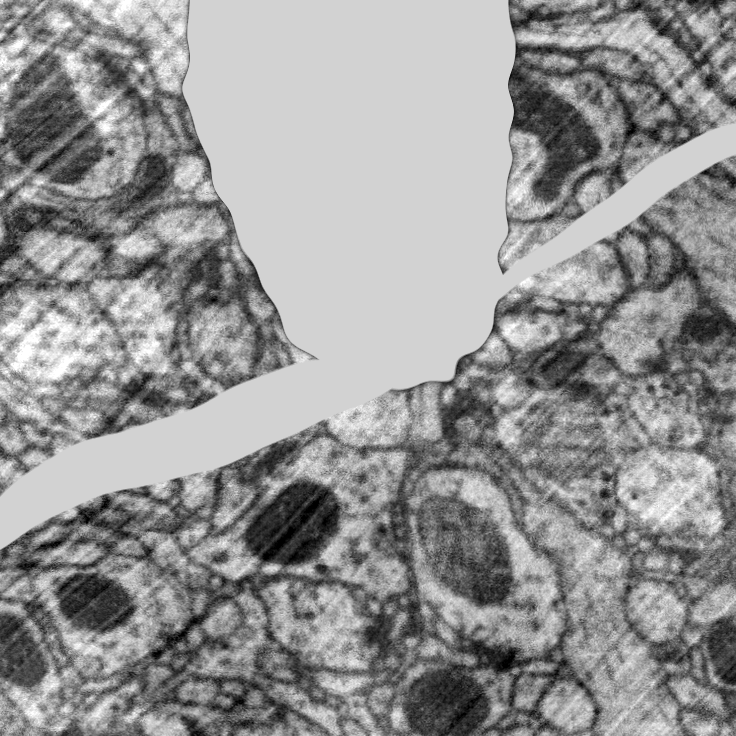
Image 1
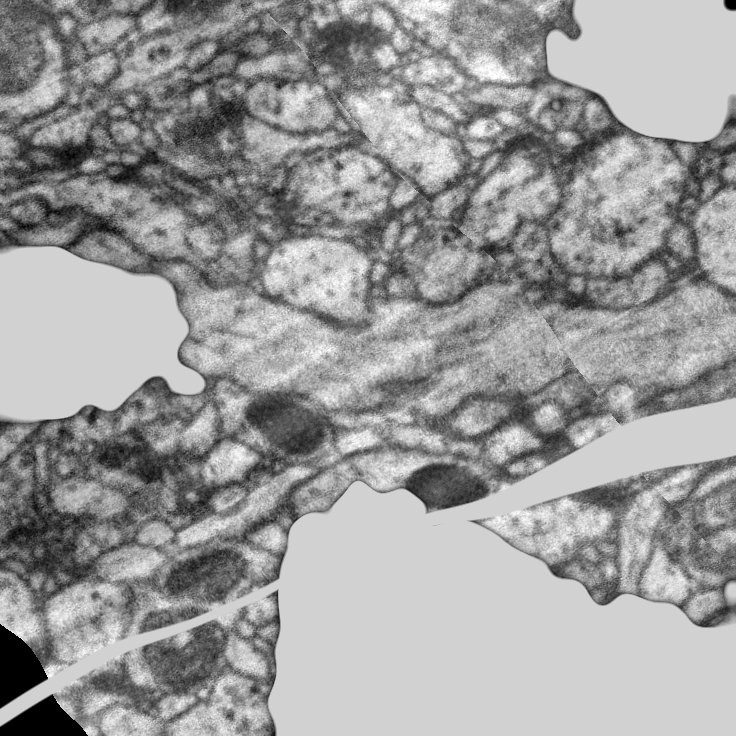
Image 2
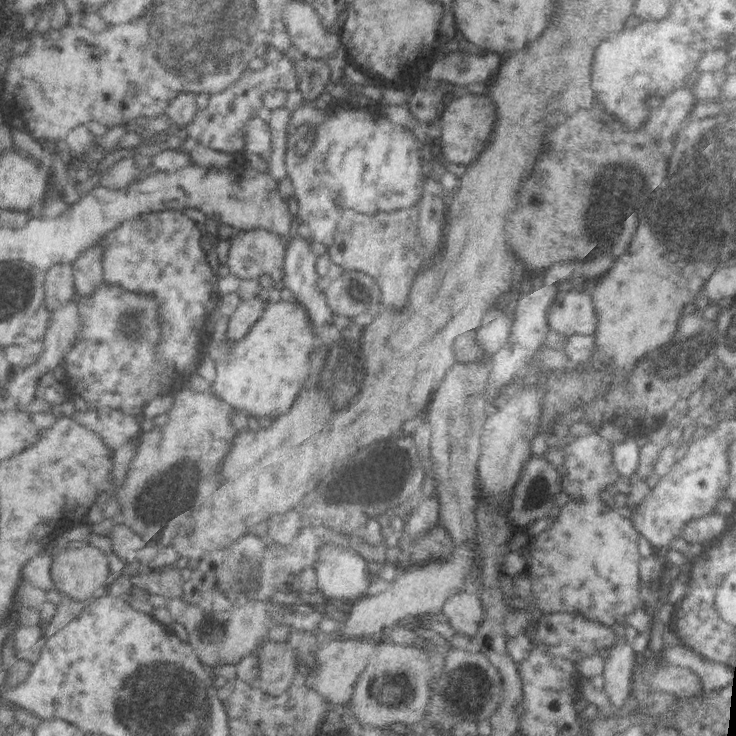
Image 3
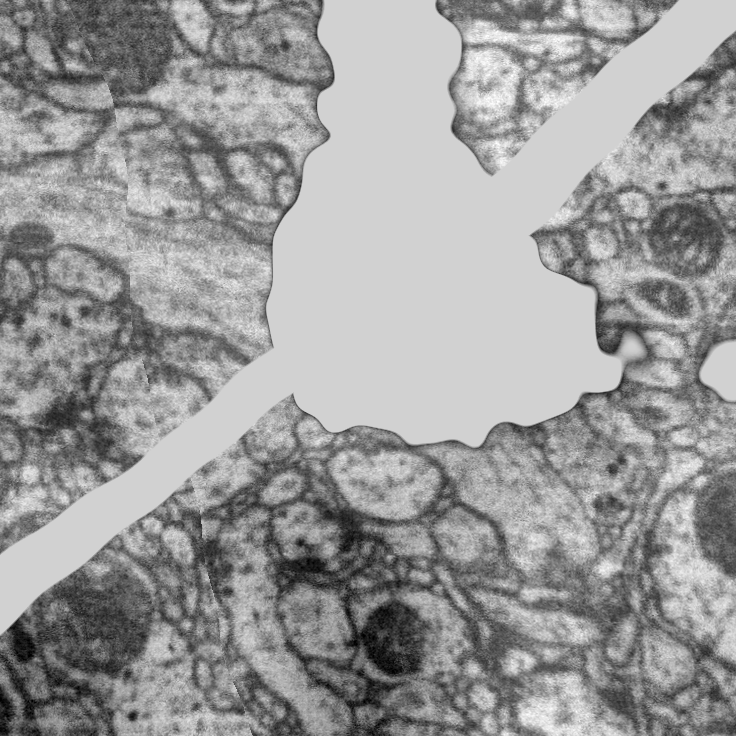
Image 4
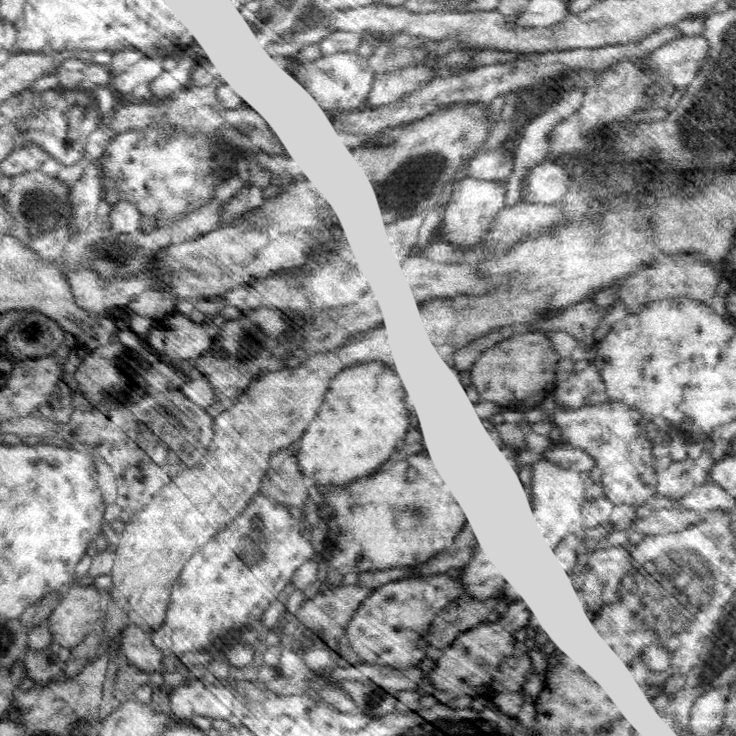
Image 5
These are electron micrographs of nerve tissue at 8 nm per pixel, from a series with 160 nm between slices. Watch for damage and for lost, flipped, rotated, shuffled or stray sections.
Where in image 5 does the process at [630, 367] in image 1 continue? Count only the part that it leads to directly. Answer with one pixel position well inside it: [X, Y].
[10, 278]

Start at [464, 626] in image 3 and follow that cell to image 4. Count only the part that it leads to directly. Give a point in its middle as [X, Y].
[599, 241]

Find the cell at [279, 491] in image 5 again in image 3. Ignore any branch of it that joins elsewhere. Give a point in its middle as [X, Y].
[166, 489]

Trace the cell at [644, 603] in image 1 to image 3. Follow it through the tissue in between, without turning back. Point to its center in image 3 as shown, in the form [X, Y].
[81, 572]

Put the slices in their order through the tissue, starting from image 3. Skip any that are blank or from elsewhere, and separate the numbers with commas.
3, 4, 2, 5, 1

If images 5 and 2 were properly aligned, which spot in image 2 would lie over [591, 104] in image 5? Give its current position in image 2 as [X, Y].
[650, 497]

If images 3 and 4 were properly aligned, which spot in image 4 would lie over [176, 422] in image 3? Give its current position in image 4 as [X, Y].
[482, 581]

